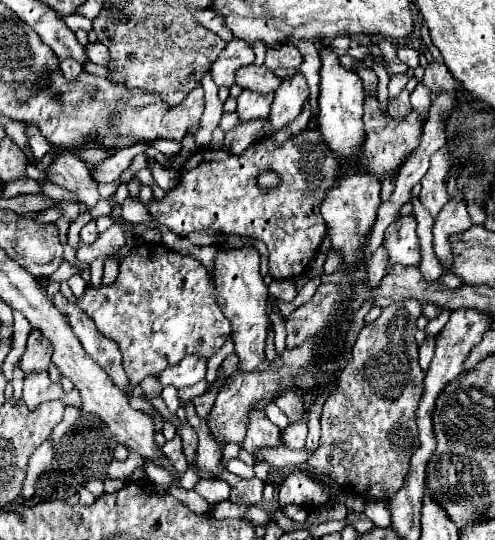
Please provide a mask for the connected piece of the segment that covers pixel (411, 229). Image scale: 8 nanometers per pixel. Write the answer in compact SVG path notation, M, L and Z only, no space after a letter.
M400 216L386 230L386 250L390 254L388 268L392 264L416 266L420 262L420 244L416 236L416 220L414 216Z

